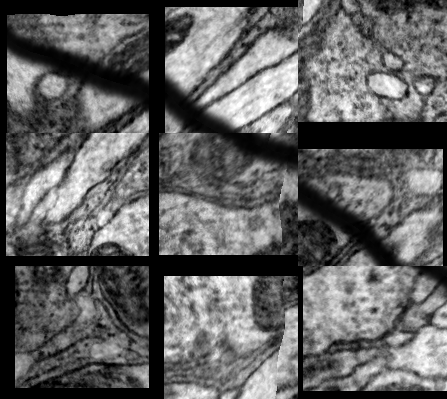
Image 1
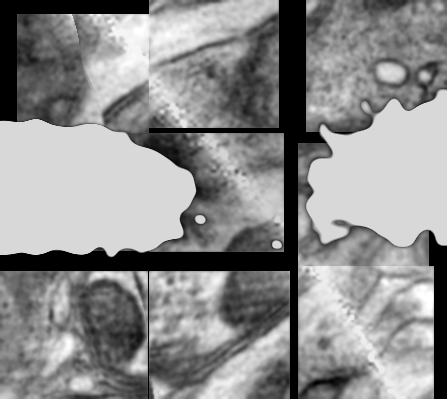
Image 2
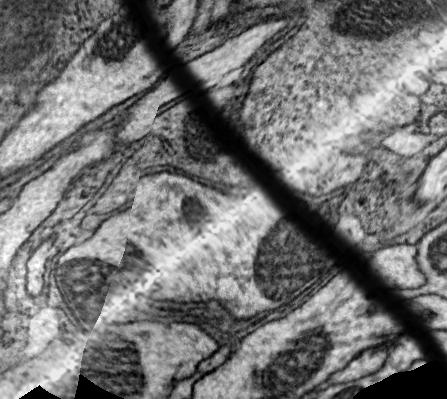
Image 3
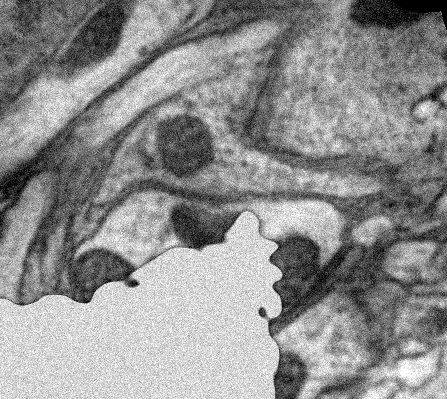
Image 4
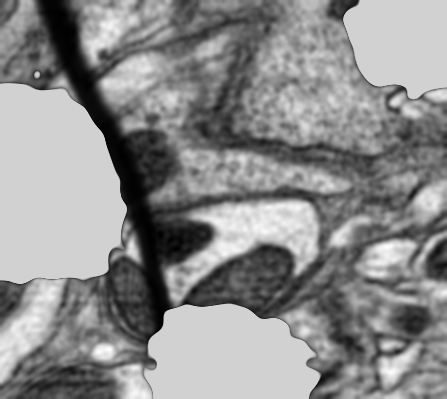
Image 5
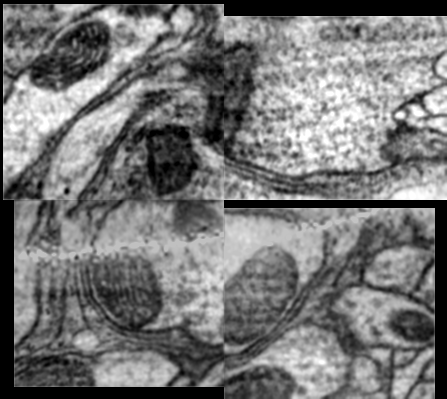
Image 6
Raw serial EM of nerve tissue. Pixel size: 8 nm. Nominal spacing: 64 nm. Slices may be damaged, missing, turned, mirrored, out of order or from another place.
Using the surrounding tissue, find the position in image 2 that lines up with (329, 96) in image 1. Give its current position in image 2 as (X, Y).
(330, 89)

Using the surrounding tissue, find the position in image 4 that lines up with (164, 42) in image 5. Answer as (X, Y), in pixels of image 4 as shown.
(201, 35)

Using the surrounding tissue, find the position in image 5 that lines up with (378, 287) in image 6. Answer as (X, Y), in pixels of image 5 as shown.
(364, 278)

